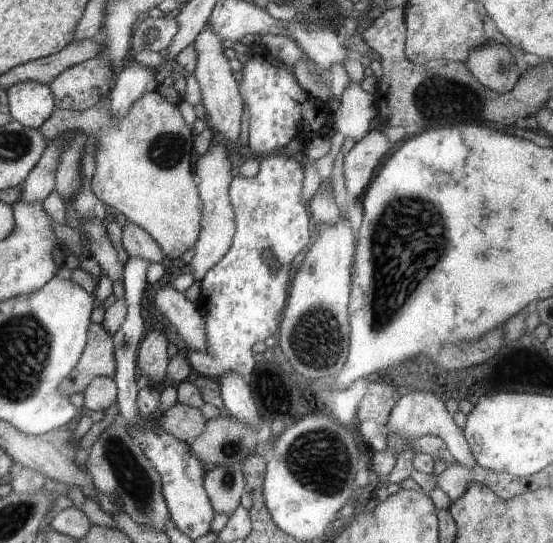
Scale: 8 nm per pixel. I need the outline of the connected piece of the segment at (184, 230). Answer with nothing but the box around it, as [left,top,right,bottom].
[37,90,201,259]

